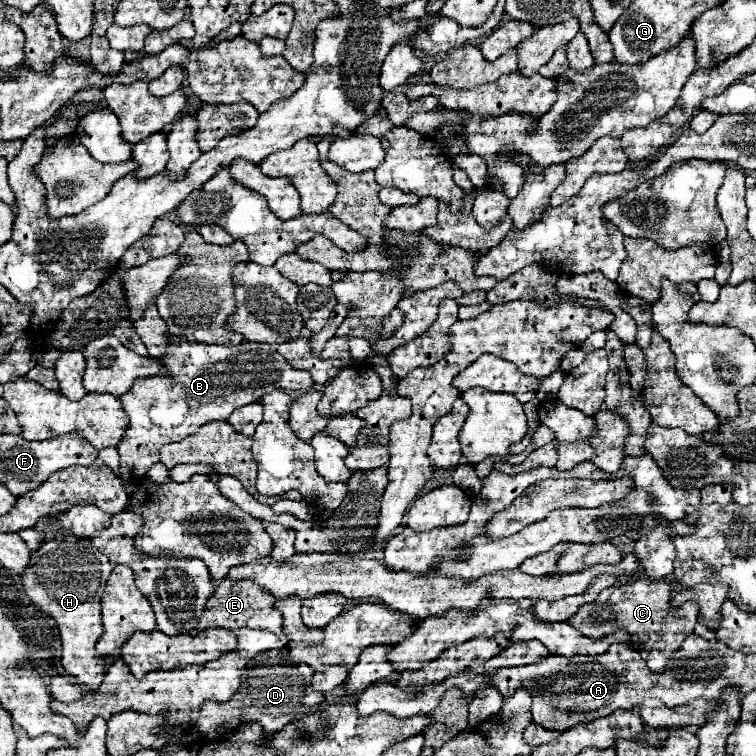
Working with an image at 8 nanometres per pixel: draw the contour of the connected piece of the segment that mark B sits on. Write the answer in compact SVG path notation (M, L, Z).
M168 337L168 351L160 357L166 375L136 379L134 387L120 397L130 417L130 427L118 445L120 473L126 485L142 479L148 469L158 463L160 447L194 435L208 421L226 421L230 413L242 405L260 401L276 389L310 389L314 379L308 371L294 369L278 355L274 345L244 341L238 347L186 343Z

